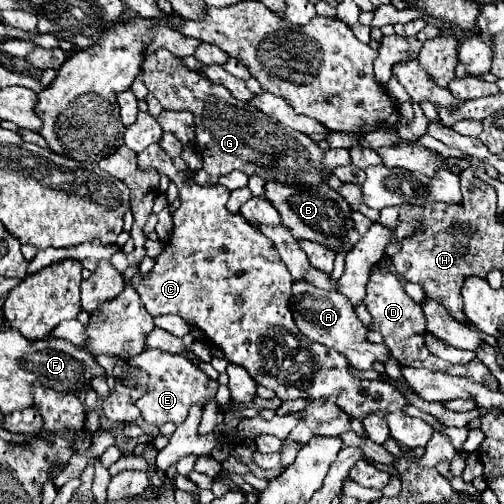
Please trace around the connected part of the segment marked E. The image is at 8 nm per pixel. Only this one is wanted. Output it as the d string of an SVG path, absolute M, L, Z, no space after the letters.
M147 348L139 356L129 358L127 364L131 368L139 368L139 370L147 372L147 376L149 376L145 394L135 402L137 408L141 410L143 420L149 422L149 424L163 426L167 422L173 422L175 426L179 426L189 416L189 408L193 404L197 404L197 402L207 404L207 402L215 400L219 382L211 380L205 372L201 372L195 364L191 364L187 358L183 358L179 354L171 354L171 352Z

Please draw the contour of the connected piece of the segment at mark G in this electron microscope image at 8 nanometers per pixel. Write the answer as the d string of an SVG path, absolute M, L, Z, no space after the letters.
M157 52L145 56L141 80L155 94L165 110L191 112L195 116L195 142L203 156L203 166L193 172L193 180L201 186L217 184L219 176L239 170L247 176L261 176L263 180L275 180L287 186L315 186L325 184L333 170L323 172L325 152L307 134L301 134L273 116L263 114L249 102L241 102L229 96L225 86L209 82L199 72L183 66L183 62L171 52Z

